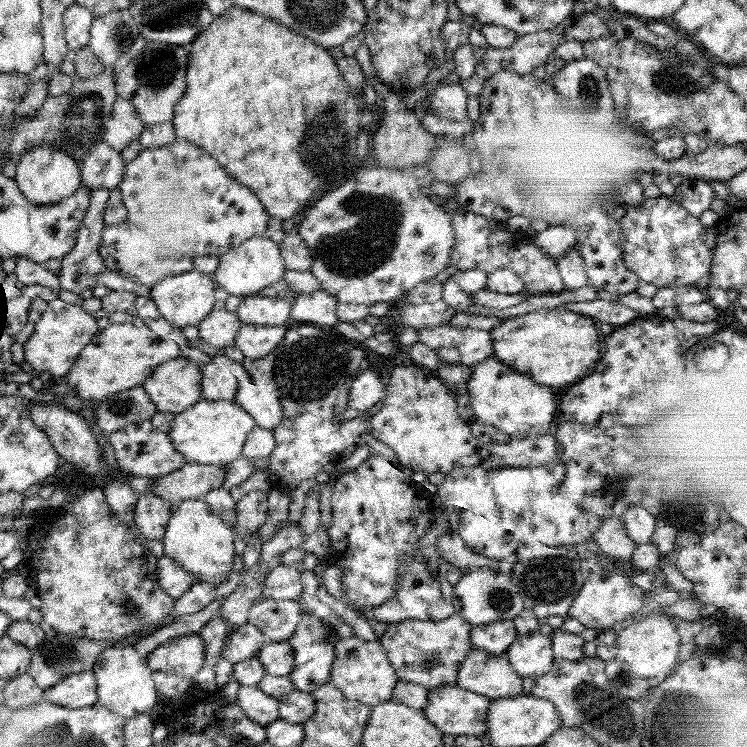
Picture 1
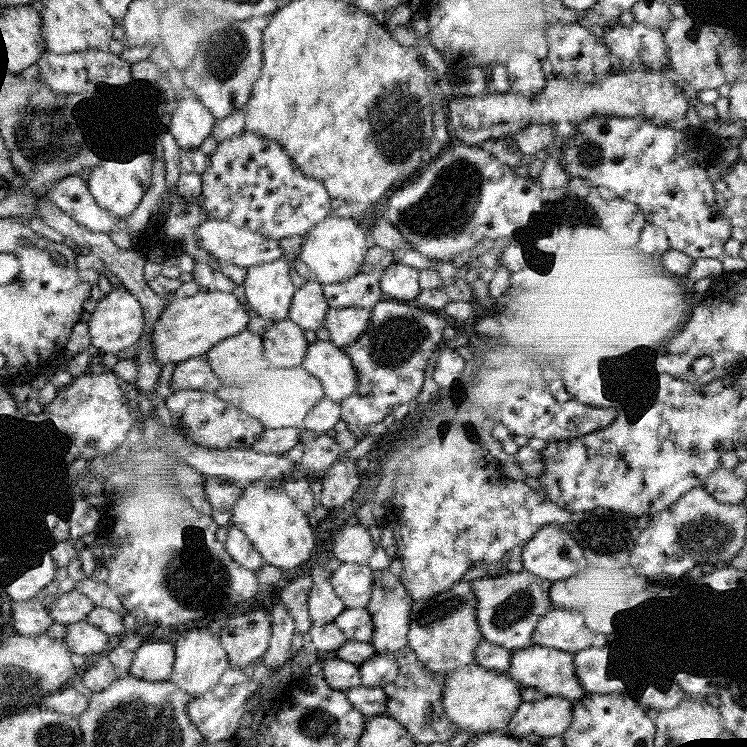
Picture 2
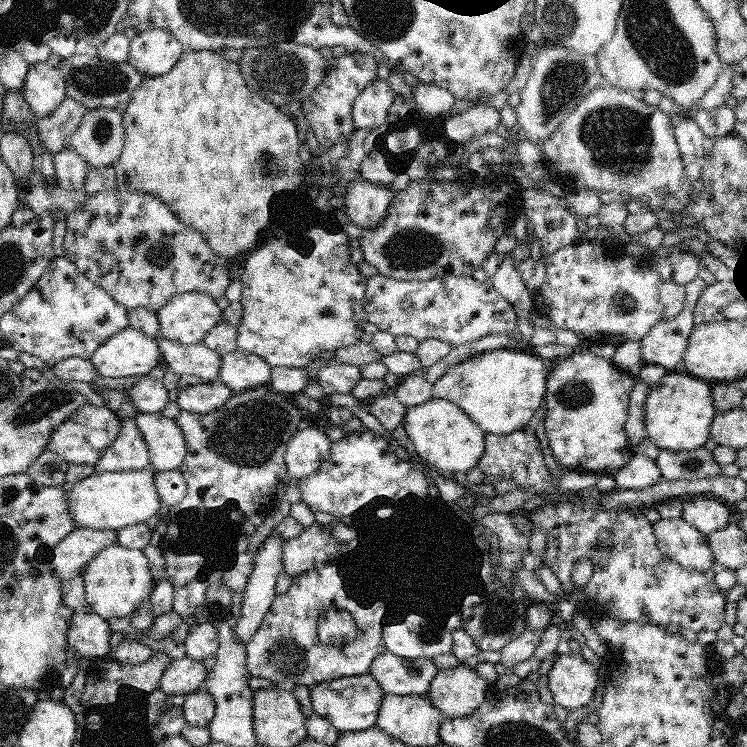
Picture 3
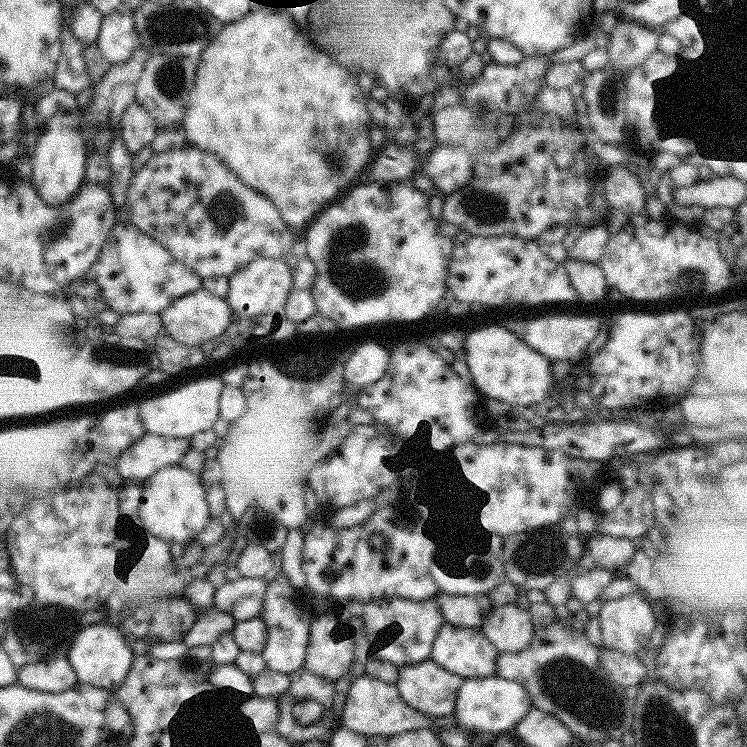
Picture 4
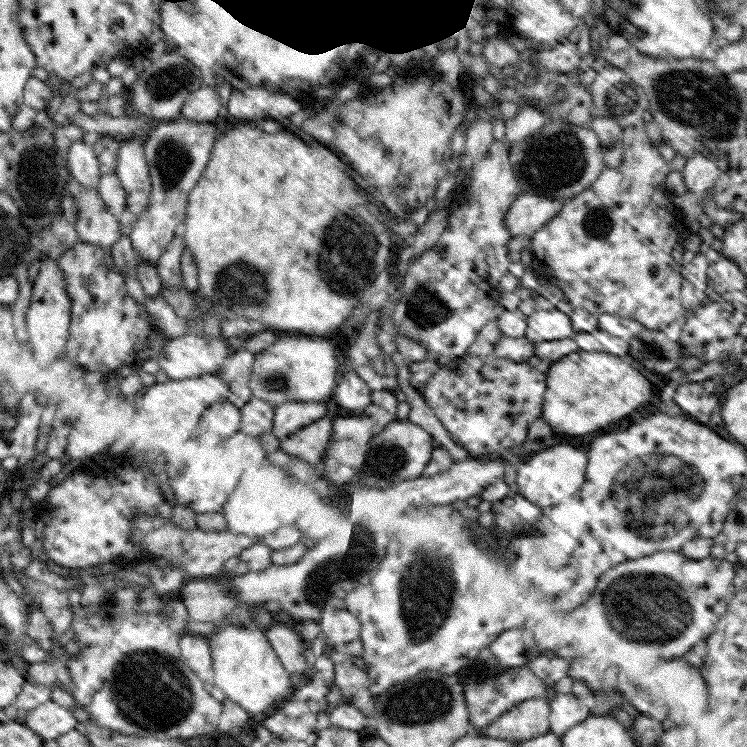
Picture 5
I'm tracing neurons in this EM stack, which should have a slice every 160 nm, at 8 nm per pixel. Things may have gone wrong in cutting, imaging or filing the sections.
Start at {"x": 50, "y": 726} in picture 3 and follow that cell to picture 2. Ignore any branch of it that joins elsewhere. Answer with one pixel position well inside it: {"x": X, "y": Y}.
{"x": 201, "y": 661}

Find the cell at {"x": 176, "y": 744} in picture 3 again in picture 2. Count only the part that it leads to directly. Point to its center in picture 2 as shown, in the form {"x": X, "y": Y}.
{"x": 341, "y": 675}

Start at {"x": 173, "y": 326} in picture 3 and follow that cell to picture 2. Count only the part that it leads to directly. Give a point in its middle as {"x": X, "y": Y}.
{"x": 334, "y": 251}

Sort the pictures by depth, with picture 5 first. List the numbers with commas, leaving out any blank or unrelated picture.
5, 2, 1, 4, 3

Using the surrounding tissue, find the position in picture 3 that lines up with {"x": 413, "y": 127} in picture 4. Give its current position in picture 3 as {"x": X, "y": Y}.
{"x": 347, "y": 175}

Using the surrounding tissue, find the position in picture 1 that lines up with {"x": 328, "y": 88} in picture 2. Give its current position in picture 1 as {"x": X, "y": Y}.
{"x": 261, "y": 114}

